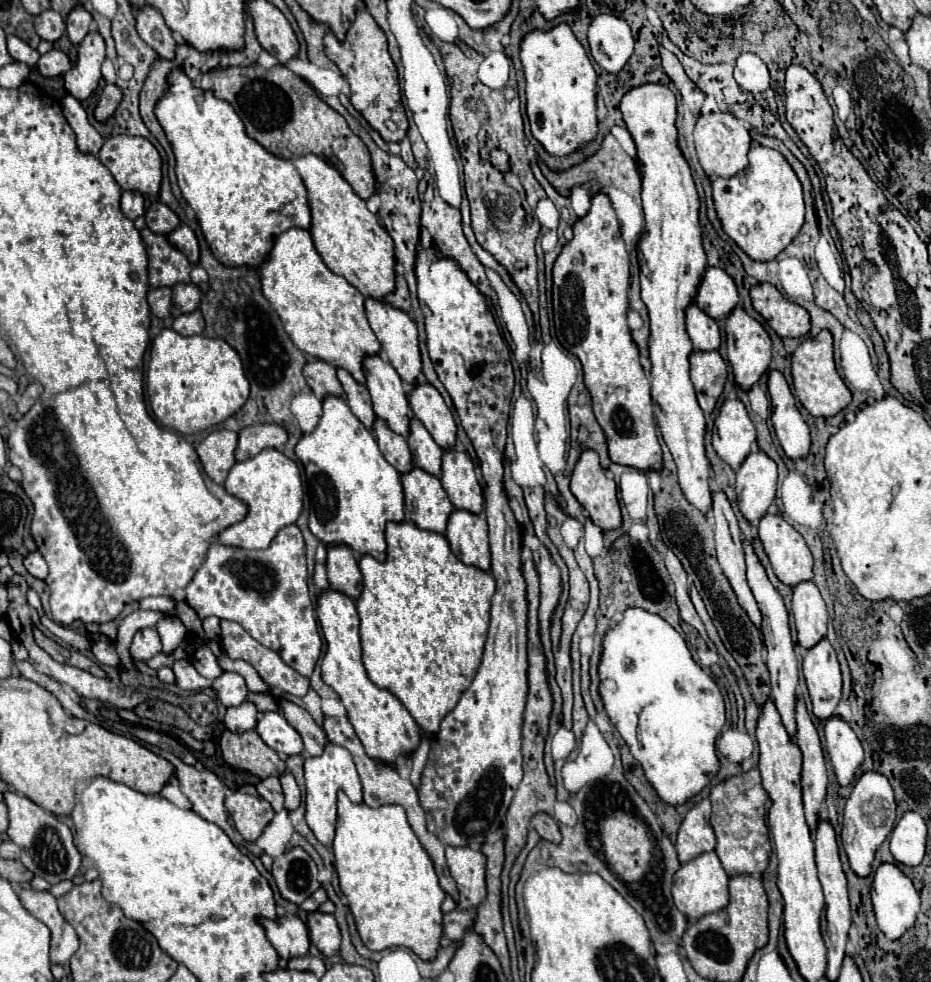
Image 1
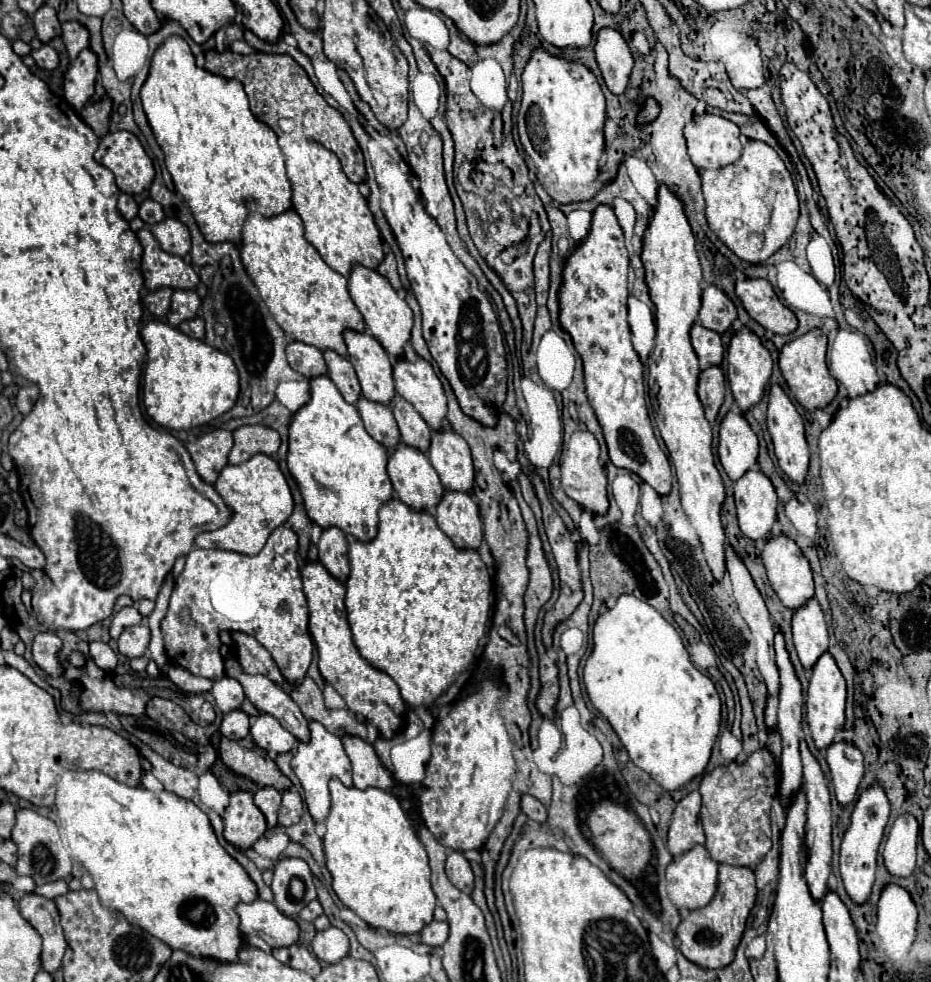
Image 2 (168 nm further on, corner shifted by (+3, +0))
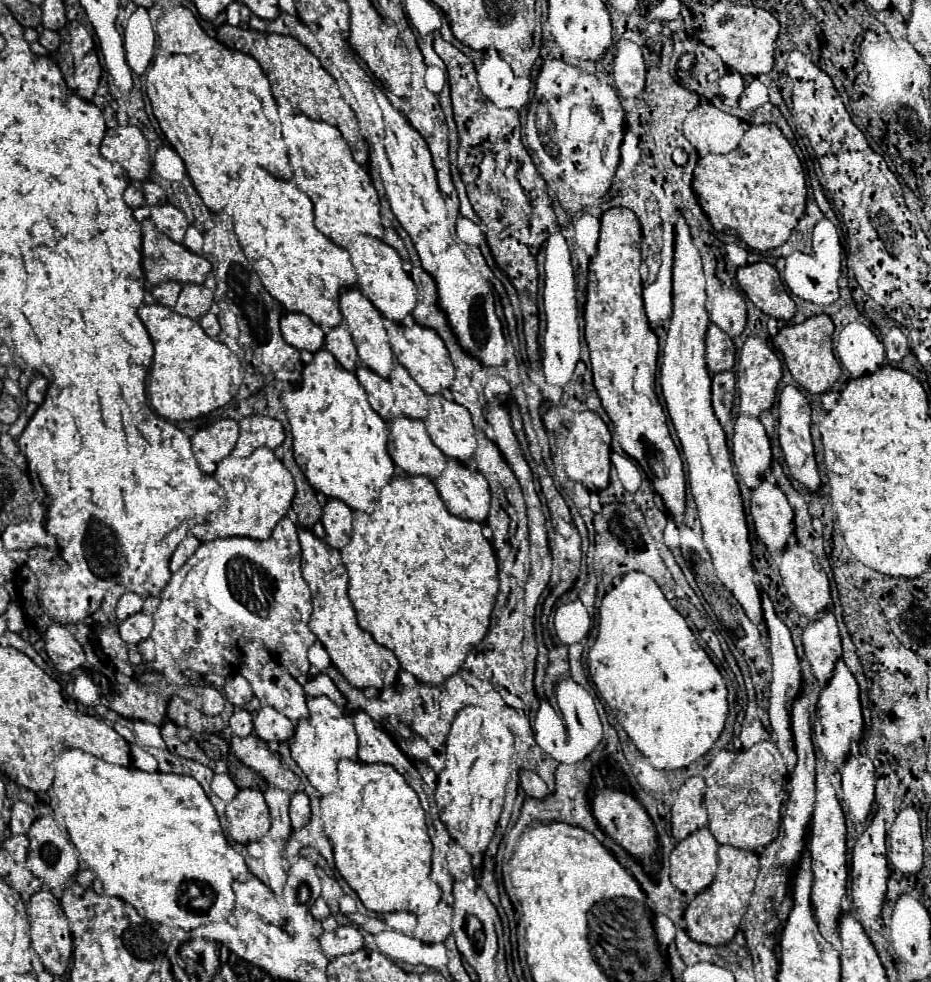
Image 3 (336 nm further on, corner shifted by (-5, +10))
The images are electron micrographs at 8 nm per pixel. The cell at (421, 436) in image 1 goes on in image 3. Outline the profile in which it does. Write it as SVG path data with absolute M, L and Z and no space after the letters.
M397 368L391 376L393 394L401 414L405 418L425 420L429 414L429 396L415 384L415 380L407 374L405 368Z

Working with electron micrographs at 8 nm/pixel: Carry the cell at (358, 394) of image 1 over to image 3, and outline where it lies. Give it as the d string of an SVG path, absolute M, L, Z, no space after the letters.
M337 326L327 332L327 350L337 358L337 362L345 370L355 370L359 366L357 358L357 348L353 344L353 338L347 328Z

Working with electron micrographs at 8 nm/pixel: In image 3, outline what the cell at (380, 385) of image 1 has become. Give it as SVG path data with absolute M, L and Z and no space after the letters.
M357 288L345 290L341 294L341 298L339 298L339 306L341 306L341 312L345 316L347 328L349 328L351 336L353 336L353 342L357 346L357 352L359 352L359 358L361 358L363 366L367 366L369 370L373 370L375 374L379 374L383 378L389 378L393 374L395 356L393 356L393 350L391 350L387 330L383 326L383 314Z

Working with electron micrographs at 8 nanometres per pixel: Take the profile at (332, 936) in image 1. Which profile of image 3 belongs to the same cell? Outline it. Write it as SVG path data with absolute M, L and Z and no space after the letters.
M339 926L333 932L323 932L321 948L331 958L355 952L363 946L363 934L355 926Z

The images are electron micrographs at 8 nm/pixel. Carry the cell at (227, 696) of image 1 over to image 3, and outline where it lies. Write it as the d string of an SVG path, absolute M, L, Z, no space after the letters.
M231 674L227 676L227 682L225 682L225 694L231 700L231 704L241 708L251 700L253 690L251 690L251 684L241 674Z

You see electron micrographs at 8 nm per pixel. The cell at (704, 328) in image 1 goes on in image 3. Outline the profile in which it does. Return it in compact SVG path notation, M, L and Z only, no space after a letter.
M715 324L709 326L707 330L707 368L709 372L721 372L731 368L733 360L735 360L735 342L733 338L719 330Z

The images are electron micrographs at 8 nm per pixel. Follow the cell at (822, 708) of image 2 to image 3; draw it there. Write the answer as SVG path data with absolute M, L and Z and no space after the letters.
M843 660L835 662L835 670L831 672L831 678L827 678L825 688L819 694L817 700L817 712L815 712L815 744L831 764L841 764L843 758L849 752L851 740L859 740L863 728L863 716L861 716L861 704L859 704L859 684L847 664Z

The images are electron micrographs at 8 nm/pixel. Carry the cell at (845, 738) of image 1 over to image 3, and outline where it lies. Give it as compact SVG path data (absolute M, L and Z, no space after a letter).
M847 756L841 766L841 796L855 820L863 820L871 808L875 792L875 766L869 756Z

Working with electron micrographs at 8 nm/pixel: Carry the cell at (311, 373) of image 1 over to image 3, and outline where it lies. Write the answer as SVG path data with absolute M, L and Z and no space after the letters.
M299 312L285 314L285 318L281 320L281 334L287 344L291 344L293 348L299 348L299 350L307 350L311 354L315 354L317 350L321 350L325 346L323 328L313 324L311 318L307 318L305 314L299 314Z

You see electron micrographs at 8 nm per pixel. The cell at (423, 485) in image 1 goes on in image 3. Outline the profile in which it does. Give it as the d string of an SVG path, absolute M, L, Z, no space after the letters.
M393 418L389 436L389 454L405 476L427 476L437 480L447 466L447 456L431 442L425 420Z

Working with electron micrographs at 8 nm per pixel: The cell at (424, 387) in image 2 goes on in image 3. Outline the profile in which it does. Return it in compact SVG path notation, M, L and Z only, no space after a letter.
M399 326L393 334L391 334L391 346L393 346L393 354L399 366L403 366L411 378L425 390L425 394L443 394L445 390L449 390L455 382L455 366L449 358L449 352L443 344L443 340L439 338L439 334L433 328L423 328L423 326Z

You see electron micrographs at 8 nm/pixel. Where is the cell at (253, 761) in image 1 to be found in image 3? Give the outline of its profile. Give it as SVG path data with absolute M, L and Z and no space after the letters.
M257 734L235 736L233 738L233 752L241 762L251 766L255 772L259 772L271 786L285 790L289 796L303 790L299 776L293 774L285 766L281 754L273 754L269 750L267 742L263 742Z

